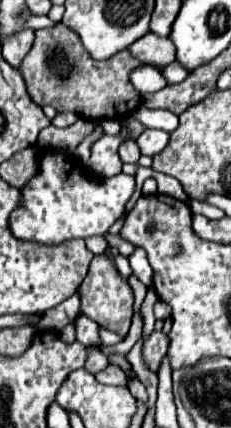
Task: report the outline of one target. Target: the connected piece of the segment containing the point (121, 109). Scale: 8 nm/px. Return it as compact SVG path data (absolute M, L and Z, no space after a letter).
M60 22L52 28L36 30L36 40L22 60L20 74L26 82L30 98L38 106L50 104L58 112L76 112L88 120L118 120L132 116L132 112L140 104L140 94L128 78L130 70L134 70L136 66L140 66L140 62L126 50L114 54L114 58L108 60L92 60L84 50L80 38Z

